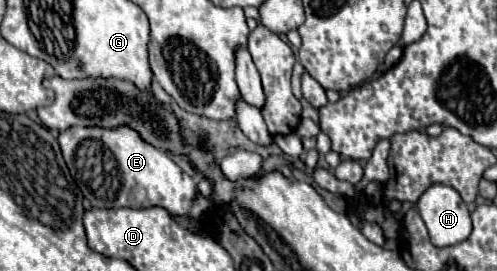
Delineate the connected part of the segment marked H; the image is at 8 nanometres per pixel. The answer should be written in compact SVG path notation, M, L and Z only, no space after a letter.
M435 184L417 202L417 210L429 230L431 242L439 248L455 246L471 234L471 214L459 192Z

